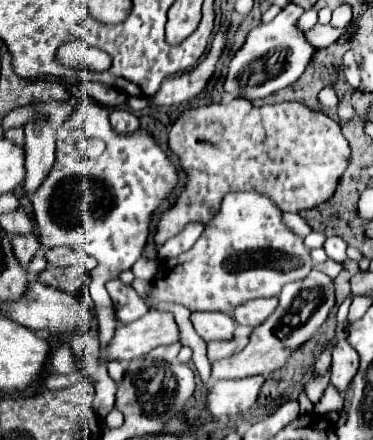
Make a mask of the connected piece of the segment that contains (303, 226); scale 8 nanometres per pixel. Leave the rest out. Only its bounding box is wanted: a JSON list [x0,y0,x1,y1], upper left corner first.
[284,213,312,237]

